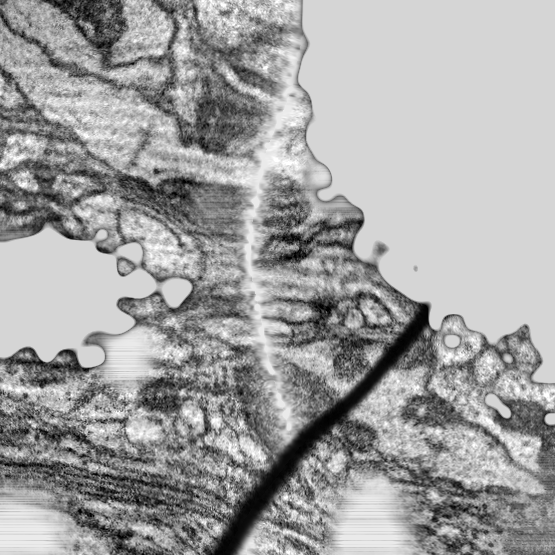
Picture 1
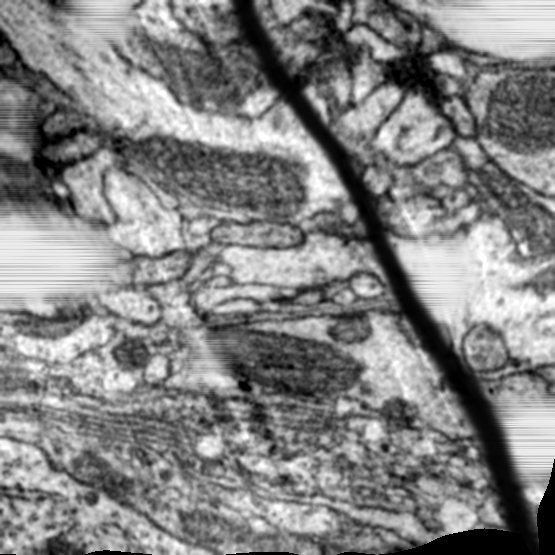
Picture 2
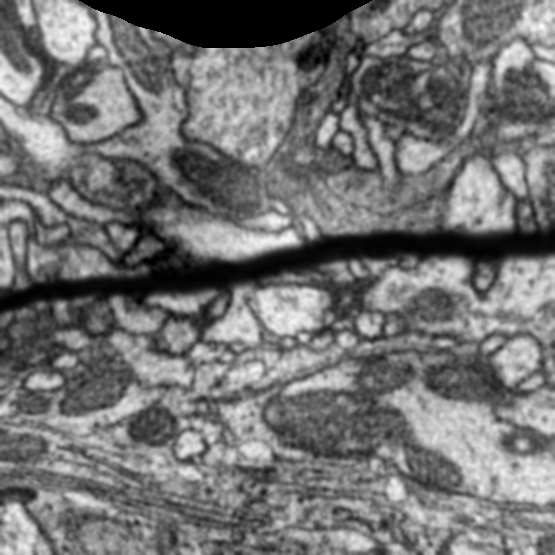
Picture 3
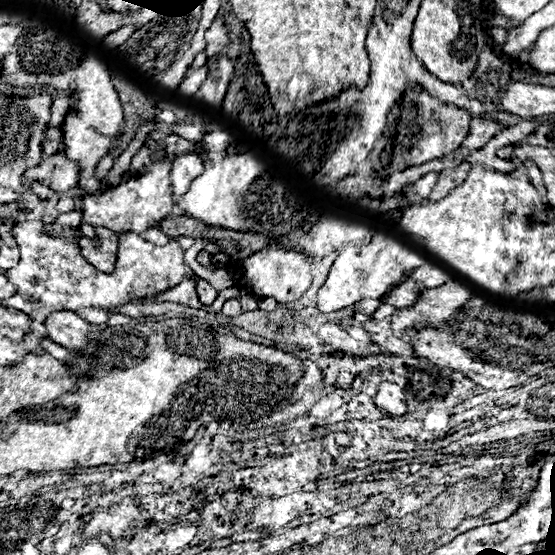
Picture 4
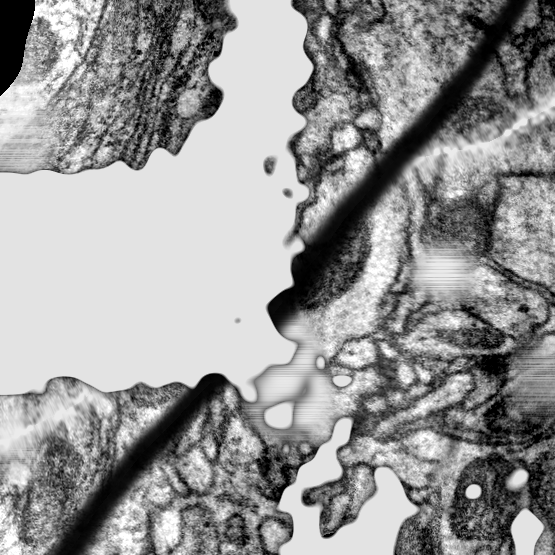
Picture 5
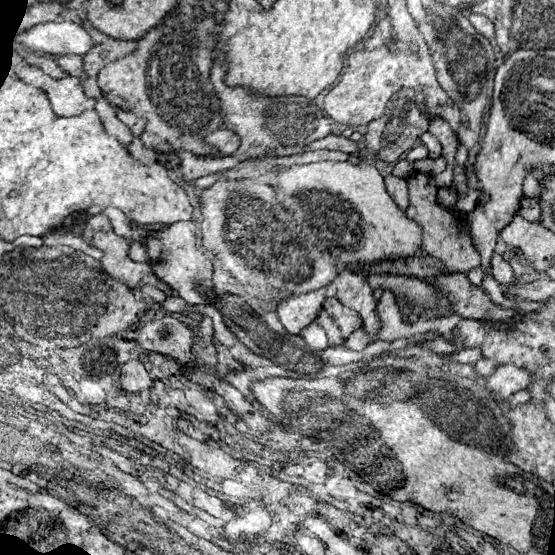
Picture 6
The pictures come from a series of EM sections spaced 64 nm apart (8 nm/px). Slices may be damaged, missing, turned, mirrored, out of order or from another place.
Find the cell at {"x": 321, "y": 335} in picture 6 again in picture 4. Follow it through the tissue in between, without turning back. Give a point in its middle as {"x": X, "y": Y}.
{"x": 232, "y": 308}

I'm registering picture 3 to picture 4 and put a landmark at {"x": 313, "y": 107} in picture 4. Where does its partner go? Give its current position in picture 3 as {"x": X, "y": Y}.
{"x": 234, "y": 163}

